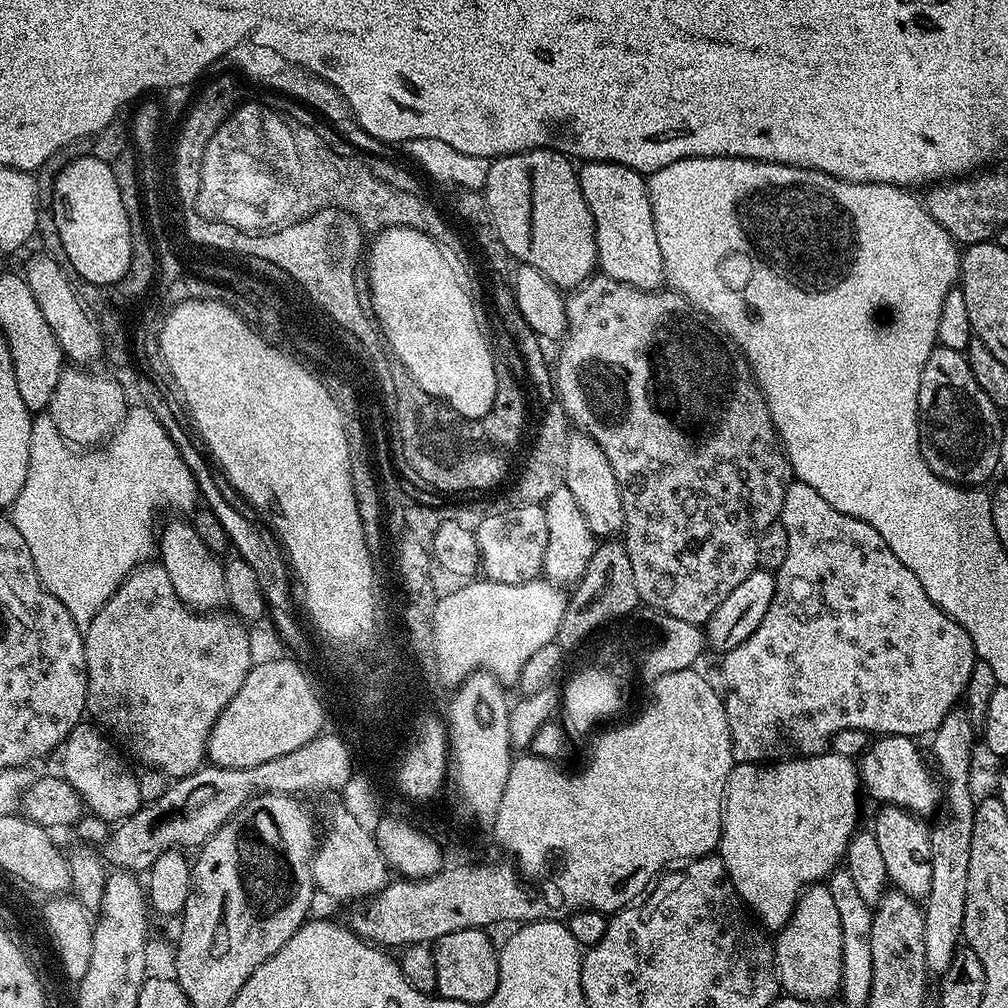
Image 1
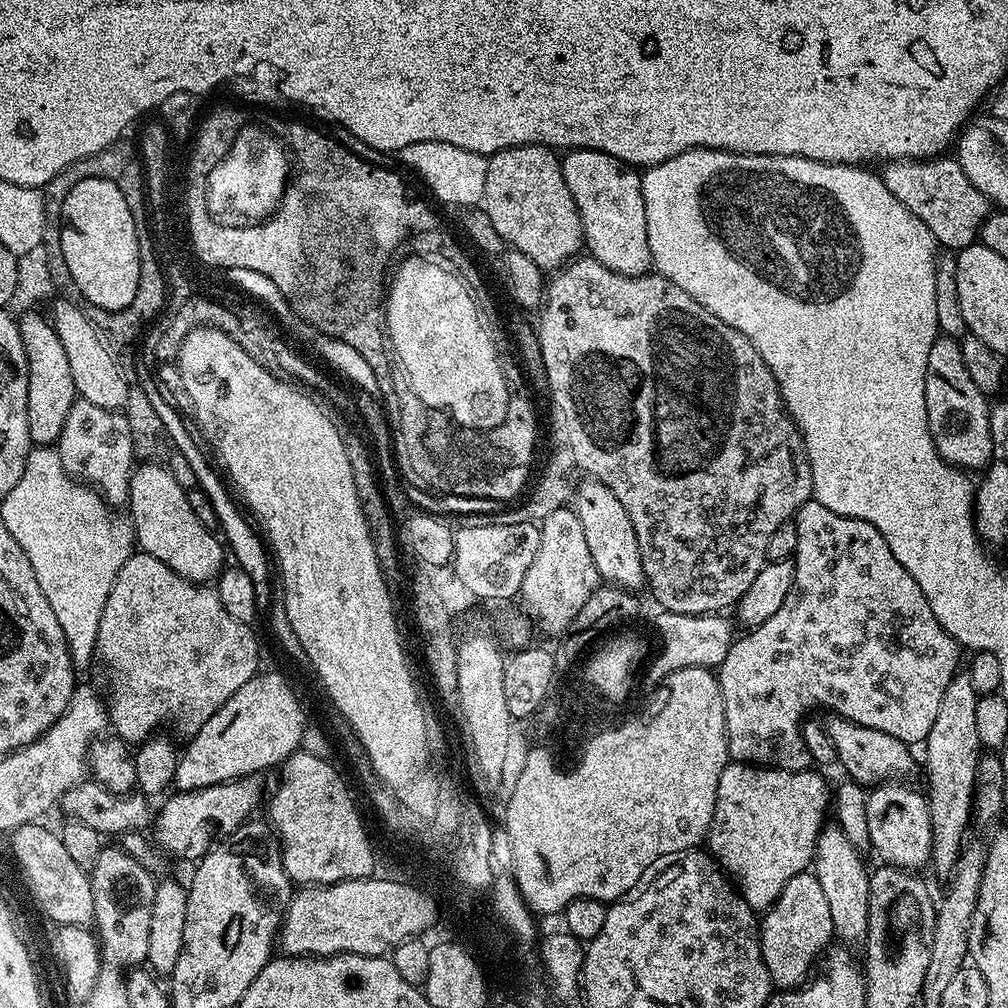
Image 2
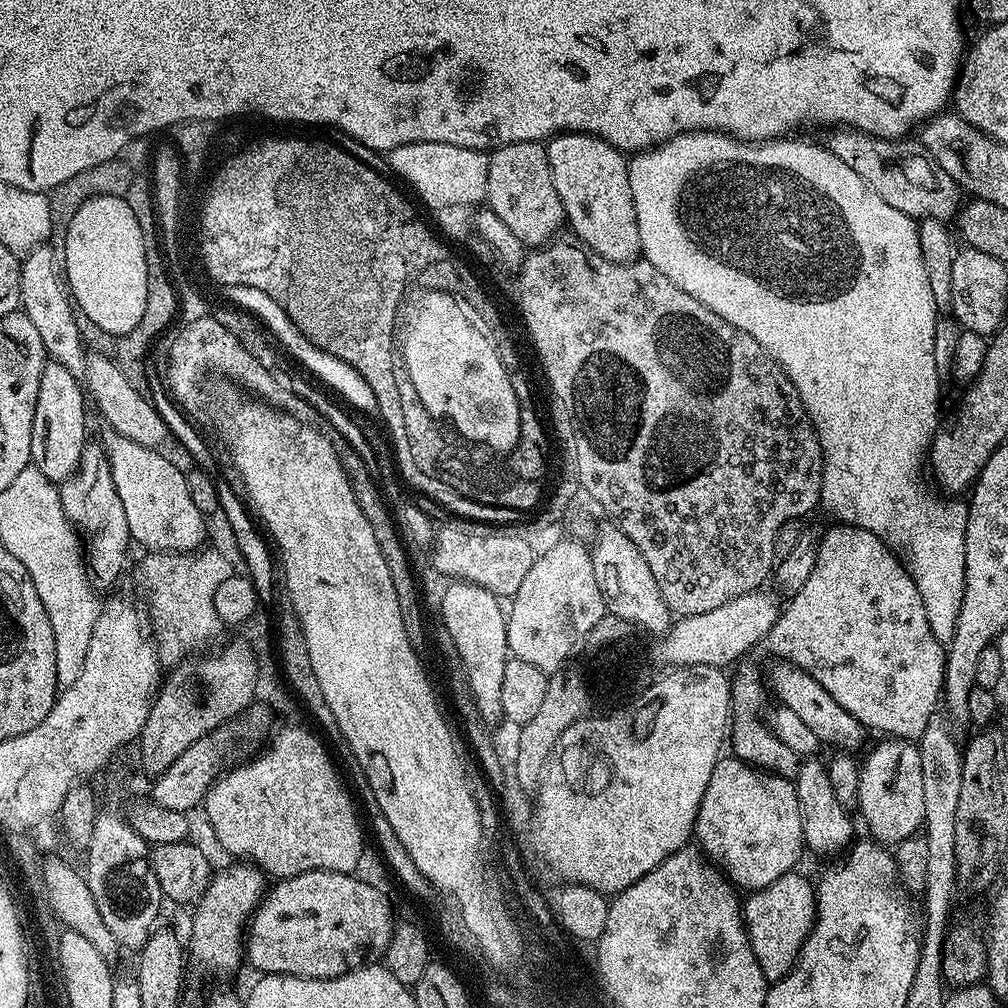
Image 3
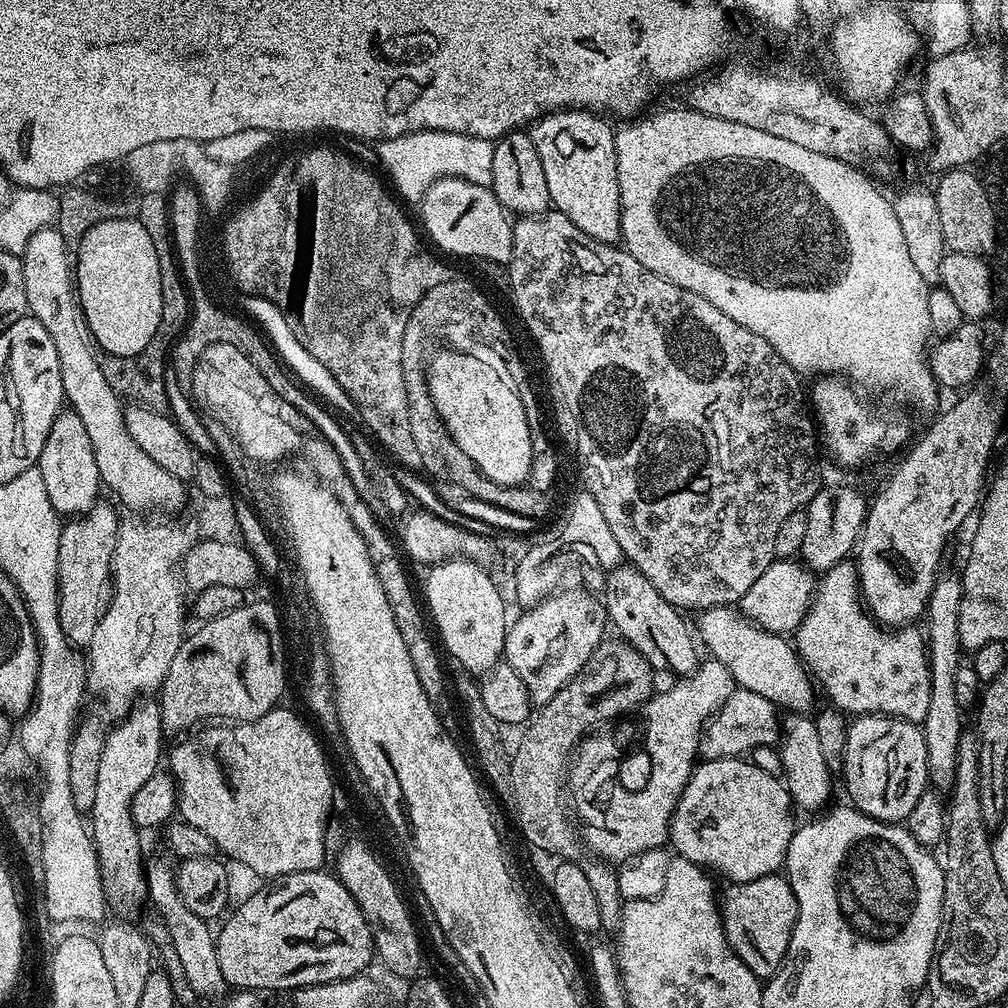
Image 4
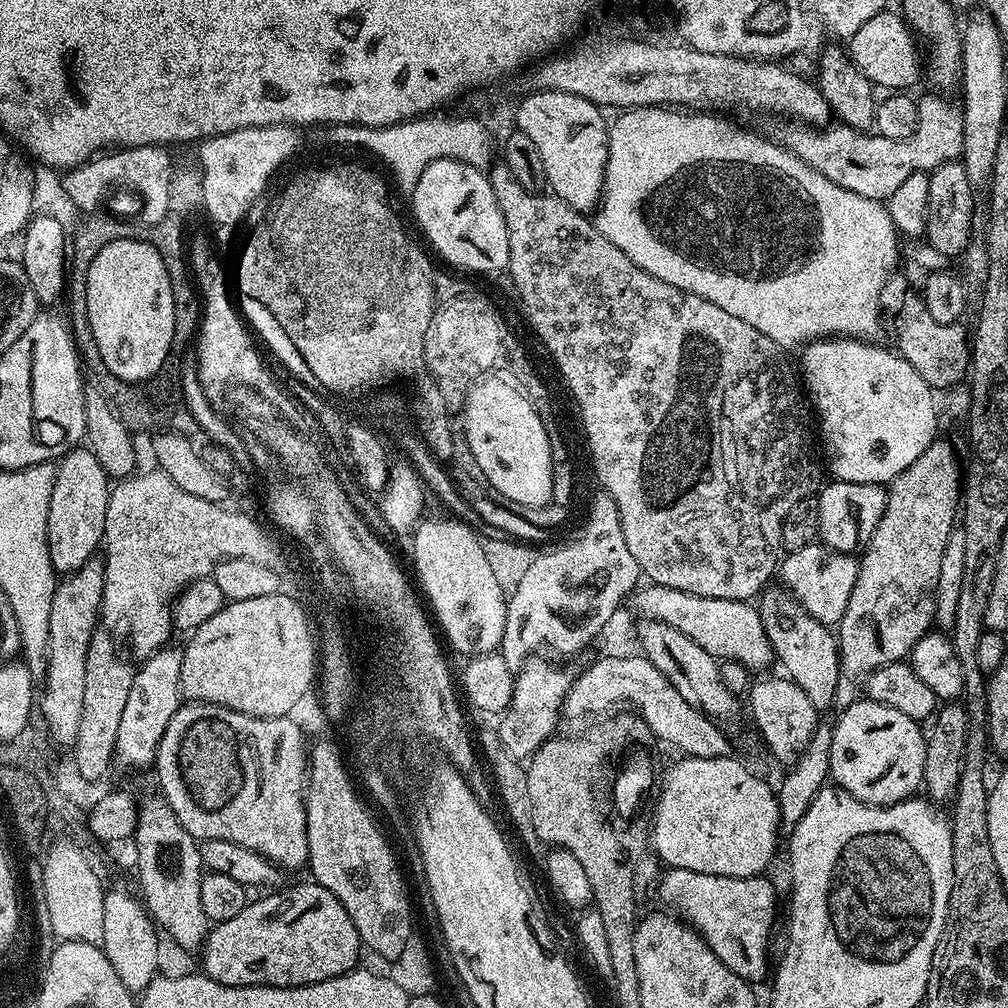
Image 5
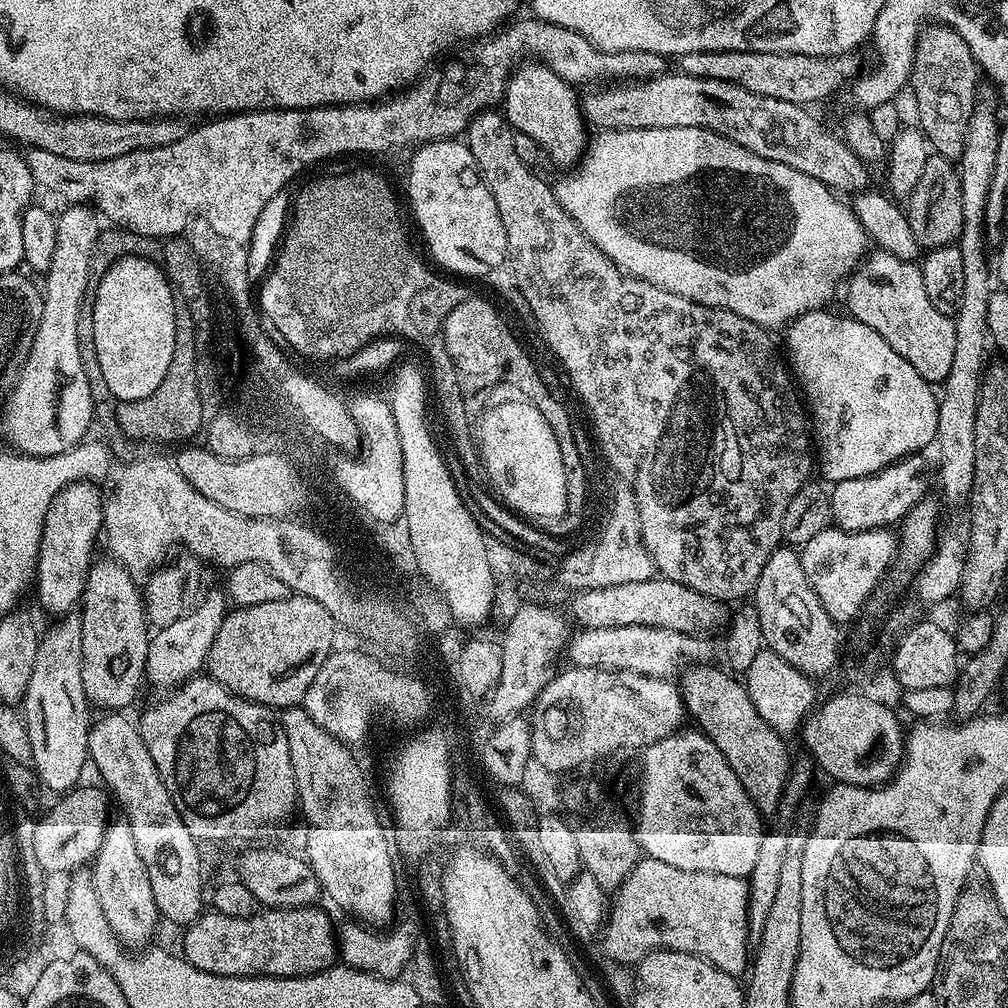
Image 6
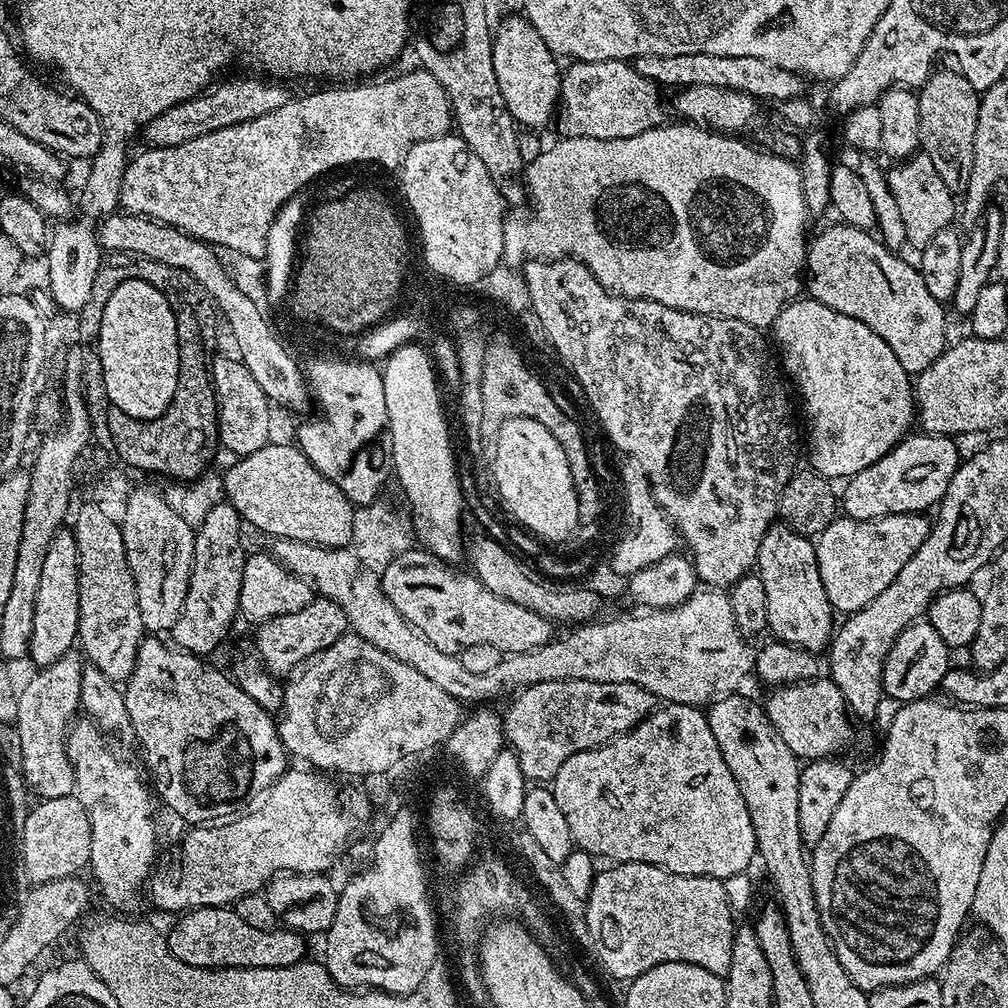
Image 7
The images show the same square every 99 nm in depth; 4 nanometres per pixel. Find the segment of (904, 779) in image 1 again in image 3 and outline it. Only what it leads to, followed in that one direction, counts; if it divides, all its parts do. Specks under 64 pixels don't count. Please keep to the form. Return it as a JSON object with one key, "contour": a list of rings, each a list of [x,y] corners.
{"contour":[[[776,662],[776,665],[769,670],[768,676],[766,672],[766,684],[771,695],[773,692],[779,703],[794,710],[794,715],[820,739],[821,745],[828,747],[829,744],[832,750],[853,754],[859,753],[865,747],[866,729],[864,725],[858,722],[858,718],[842,710],[842,706],[838,706],[838,702],[834,702],[834,698],[830,698],[830,694],[826,694],[826,690],[822,690],[822,686],[818,686],[818,682],[814,682],[810,674],[806,674],[806,670],[787,662]]]}

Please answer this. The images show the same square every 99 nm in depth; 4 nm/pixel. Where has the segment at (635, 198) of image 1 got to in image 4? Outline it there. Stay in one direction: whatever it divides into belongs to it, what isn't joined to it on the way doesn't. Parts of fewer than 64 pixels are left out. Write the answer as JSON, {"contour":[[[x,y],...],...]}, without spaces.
{"contour":[[[566,108],[549,112],[531,125],[530,135],[542,158],[542,170],[546,173],[546,190],[550,190],[551,207],[566,214],[582,234],[590,234],[603,244],[616,244],[620,235],[620,191],[618,190],[618,162],[616,161],[616,132],[607,124],[603,115],[591,110]]]}

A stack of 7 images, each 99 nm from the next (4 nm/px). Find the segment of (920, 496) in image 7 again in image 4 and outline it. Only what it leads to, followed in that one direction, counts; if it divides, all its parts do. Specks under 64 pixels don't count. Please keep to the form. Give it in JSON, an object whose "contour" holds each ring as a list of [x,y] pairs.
{"contour":[[[832,484],[829,488],[828,485],[821,486],[806,509],[806,535],[800,547],[799,559],[816,574],[823,574],[835,564],[849,559],[860,539],[868,506],[866,496],[864,500],[863,494],[848,484]]]}

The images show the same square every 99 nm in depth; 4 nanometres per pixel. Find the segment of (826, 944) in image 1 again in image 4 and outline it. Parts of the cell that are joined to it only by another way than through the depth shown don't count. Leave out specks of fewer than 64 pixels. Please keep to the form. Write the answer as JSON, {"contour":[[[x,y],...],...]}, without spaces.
{"contour":[[[773,874],[741,884],[729,883],[727,887],[722,892],[720,917],[724,920],[728,945],[754,975],[761,978],[774,975],[788,957],[790,934],[794,934],[798,918],[798,902],[787,875]]]}

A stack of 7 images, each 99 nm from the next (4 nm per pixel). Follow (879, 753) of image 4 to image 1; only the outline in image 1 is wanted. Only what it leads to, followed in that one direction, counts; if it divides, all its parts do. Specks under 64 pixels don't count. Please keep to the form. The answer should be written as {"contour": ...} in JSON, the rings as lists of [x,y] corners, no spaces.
{"contour":[[[884,806],[876,816],[876,825],[871,825],[872,831],[878,838],[878,846],[882,858],[886,862],[886,874],[891,887],[895,891],[906,894],[912,900],[923,902],[930,894],[930,870],[932,859],[930,858],[930,828],[921,817],[913,812],[907,812],[904,808]]]}

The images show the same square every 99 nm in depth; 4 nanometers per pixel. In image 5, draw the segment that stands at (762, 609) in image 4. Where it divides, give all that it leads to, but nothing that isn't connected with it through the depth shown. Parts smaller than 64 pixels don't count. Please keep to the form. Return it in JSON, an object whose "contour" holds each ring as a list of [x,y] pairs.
{"contour":[[[822,543],[807,544],[802,550],[787,553],[778,565],[778,576],[783,587],[795,596],[798,603],[818,622],[829,626],[839,625],[842,614],[846,614],[846,602],[858,578],[860,565],[855,555],[835,552]]]}

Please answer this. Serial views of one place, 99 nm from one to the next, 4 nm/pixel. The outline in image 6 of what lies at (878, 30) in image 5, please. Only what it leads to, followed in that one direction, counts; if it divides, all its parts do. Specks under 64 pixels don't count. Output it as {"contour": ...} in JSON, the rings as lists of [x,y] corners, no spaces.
{"contour":[[[730,50],[729,52],[695,52],[694,54],[682,54],[678,58],[679,71],[685,72],[688,76],[694,78],[718,78],[718,82],[734,82],[738,86],[742,86],[746,90],[754,90],[754,94],[766,94],[766,98],[782,98],[782,102],[794,102],[795,104],[803,104],[805,106],[816,106],[812,104],[820,104],[823,100],[828,100],[840,87],[847,85],[856,79],[861,71],[859,55],[856,52],[847,52],[841,56],[811,56],[810,54],[782,54],[781,52],[747,52],[746,50]]]}

